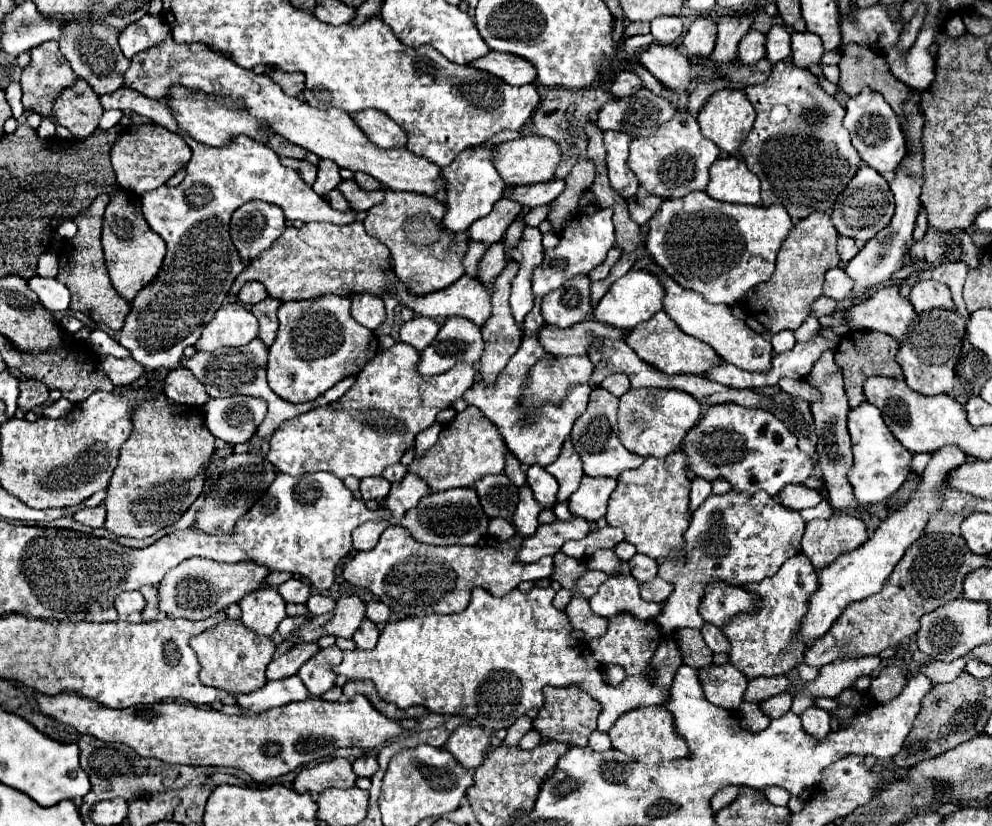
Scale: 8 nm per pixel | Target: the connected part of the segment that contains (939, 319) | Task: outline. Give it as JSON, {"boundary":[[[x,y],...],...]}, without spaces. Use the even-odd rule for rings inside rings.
{"boundary":[[[930,309],[928,313],[920,313],[916,321],[912,321],[912,329],[908,329],[908,341],[902,341],[896,353],[896,361],[902,367],[904,381],[910,389],[922,395],[950,393],[956,379],[954,365],[958,361],[964,335],[966,321],[956,309]]]}

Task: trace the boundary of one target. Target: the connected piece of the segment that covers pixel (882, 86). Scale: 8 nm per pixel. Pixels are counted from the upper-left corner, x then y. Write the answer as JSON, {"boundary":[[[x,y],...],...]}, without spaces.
{"boundary":[[[846,45],[842,49],[842,59],[838,67],[840,87],[848,95],[856,95],[864,85],[868,85],[874,91],[882,93],[896,115],[902,119],[902,101],[910,95],[910,89],[906,89],[902,81],[896,81],[896,77],[892,77],[882,53],[864,49],[860,45]]]}

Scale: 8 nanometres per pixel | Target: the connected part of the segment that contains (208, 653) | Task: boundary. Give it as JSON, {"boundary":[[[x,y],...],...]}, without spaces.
{"boundary":[[[224,619],[220,625],[214,625],[212,629],[206,629],[204,633],[192,637],[190,645],[202,665],[200,681],[232,695],[252,693],[266,683],[264,671],[268,661],[272,661],[276,649],[270,637],[254,633],[240,619]]]}

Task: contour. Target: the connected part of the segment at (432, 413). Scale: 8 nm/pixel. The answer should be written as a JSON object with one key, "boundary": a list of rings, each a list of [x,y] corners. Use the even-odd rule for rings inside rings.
{"boundary":[[[396,343],[388,351],[376,353],[372,361],[364,367],[360,375],[356,375],[354,385],[334,403],[326,407],[316,407],[314,411],[308,411],[306,415],[298,415],[290,421],[284,421],[274,437],[270,439],[270,451],[266,459],[282,471],[292,477],[302,475],[302,473],[314,473],[314,471],[330,471],[336,477],[344,479],[348,475],[354,475],[358,479],[364,477],[374,477],[382,475],[382,471],[388,465],[400,463],[402,455],[410,449],[414,437],[430,427],[436,421],[436,413],[450,407],[452,401],[464,395],[466,389],[470,389],[476,381],[476,369],[474,365],[458,363],[444,375],[436,377],[422,377],[416,371],[416,361],[418,361],[418,351],[406,343]]]}

